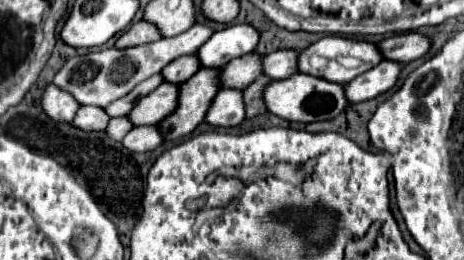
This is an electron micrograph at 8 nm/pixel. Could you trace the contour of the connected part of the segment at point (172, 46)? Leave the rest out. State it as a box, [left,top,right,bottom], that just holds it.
[53,23,213,107]

